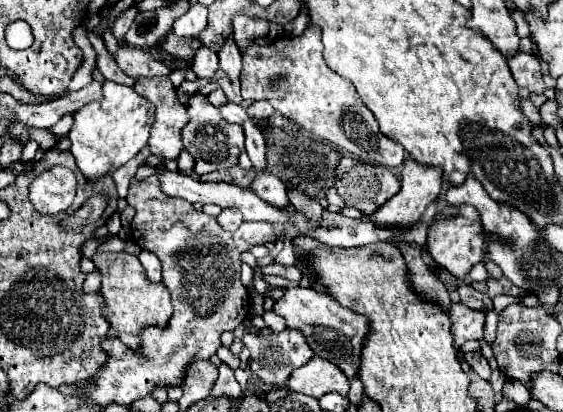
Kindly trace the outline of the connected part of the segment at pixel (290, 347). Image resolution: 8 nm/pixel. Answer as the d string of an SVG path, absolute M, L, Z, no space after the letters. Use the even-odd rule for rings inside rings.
M286 328L284 332L280 334L244 334L242 342L248 346L250 350L250 370L266 384L272 384L272 386L286 386L292 370L304 366L312 356L312 348L308 346L304 334L300 330L292 330L292 328Z

